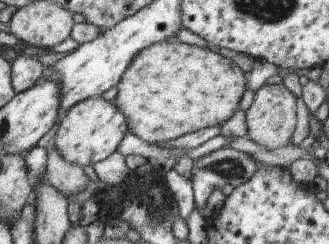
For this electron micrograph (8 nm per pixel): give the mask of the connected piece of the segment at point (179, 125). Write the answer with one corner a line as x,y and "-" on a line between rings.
174,39
157,43
139,53
131,66
128,66
117,87
118,96
114,104
127,117
129,132
145,142
160,143
226,123
240,109
239,104
247,90
247,81
240,66
224,58
219,52
183,44

